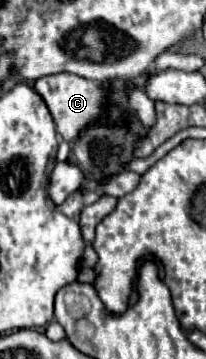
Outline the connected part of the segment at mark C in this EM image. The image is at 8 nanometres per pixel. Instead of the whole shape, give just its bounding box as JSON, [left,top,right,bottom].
[33,74,105,144]

